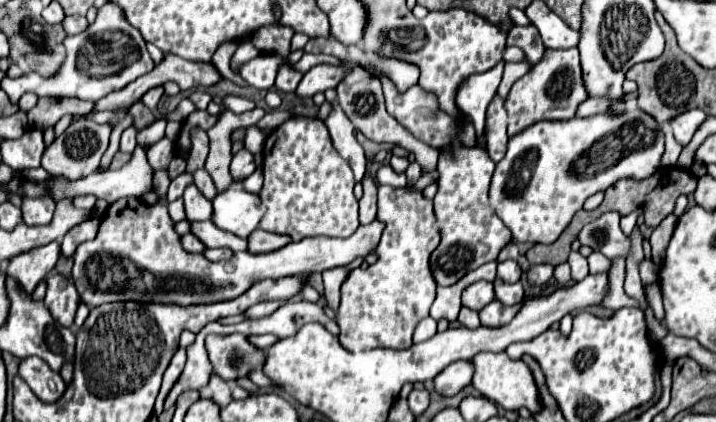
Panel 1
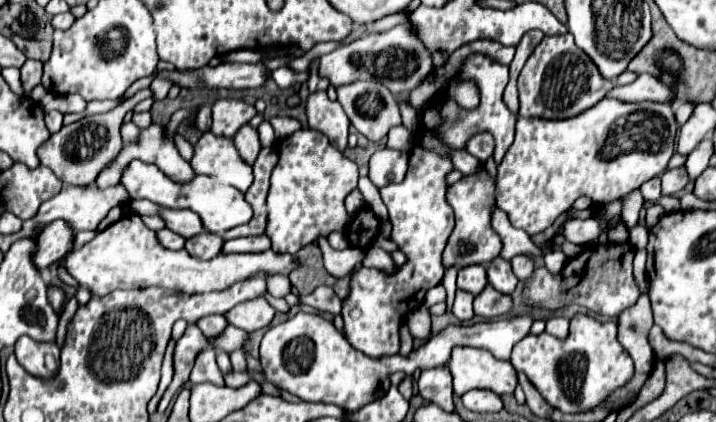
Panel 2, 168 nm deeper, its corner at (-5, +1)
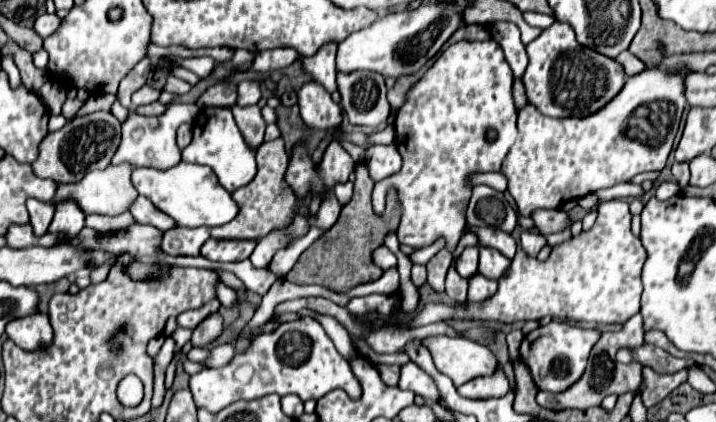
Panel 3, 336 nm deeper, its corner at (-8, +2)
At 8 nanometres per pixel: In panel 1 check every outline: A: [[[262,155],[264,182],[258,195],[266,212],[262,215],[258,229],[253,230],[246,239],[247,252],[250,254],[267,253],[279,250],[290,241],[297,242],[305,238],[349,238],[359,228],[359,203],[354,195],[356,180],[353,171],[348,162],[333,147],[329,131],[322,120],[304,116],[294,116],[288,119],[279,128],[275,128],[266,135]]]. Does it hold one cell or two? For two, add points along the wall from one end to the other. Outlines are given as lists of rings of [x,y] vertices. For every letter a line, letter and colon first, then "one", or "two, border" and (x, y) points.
A: two, border (258, 229), (283, 234), (291, 240)

